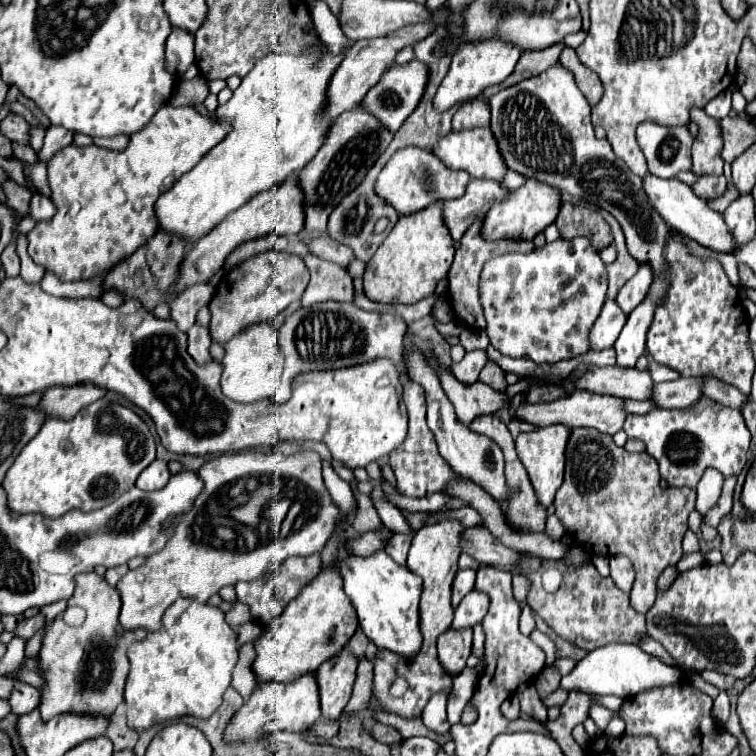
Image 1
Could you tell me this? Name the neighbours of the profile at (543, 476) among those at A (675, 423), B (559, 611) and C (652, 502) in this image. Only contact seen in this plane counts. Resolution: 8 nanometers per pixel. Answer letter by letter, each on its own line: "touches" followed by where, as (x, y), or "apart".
A: apart
B: apart
C: touches (564, 466)

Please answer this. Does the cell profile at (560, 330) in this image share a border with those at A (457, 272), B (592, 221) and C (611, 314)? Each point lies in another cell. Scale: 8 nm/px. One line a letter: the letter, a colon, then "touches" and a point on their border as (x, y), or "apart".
A: touches (480, 278)
B: touches (581, 236)
C: touches (593, 323)

